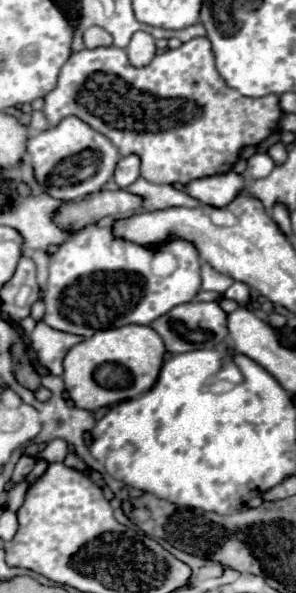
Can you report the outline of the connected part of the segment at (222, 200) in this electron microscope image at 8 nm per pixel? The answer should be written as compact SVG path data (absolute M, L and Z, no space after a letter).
M228 171L216 177L202 177L202 179L190 181L184 189L190 197L198 199L200 203L206 203L212 207L224 207L236 197L236 193L244 189L244 177L234 171Z

